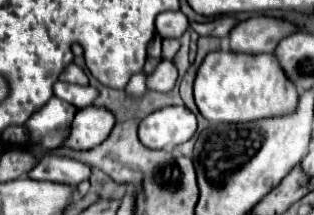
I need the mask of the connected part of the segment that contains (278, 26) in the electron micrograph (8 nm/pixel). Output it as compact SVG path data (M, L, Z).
M253 16L249 20L239 22L233 28L233 32L229 34L229 42L233 52L247 52L247 54L273 52L277 44L295 30L297 26L283 18Z

